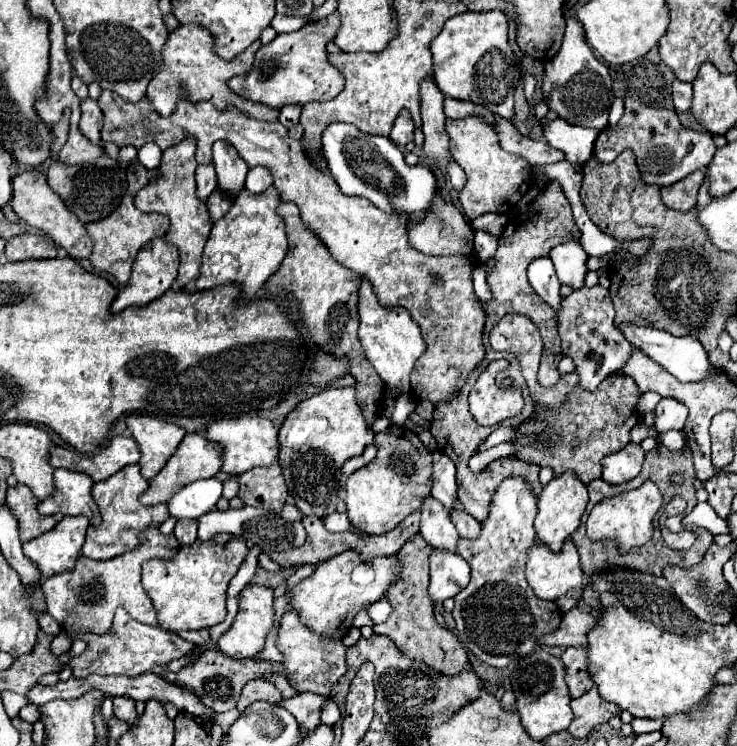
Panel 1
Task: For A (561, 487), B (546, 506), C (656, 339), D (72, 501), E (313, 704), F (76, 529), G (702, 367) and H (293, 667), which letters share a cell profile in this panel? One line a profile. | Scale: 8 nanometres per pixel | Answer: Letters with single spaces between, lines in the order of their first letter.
A B
C G
D
E
F
H

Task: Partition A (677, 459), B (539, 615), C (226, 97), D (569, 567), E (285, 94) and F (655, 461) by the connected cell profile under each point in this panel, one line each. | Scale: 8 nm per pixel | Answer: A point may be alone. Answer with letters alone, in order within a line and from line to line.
A F
B
C
D
E

